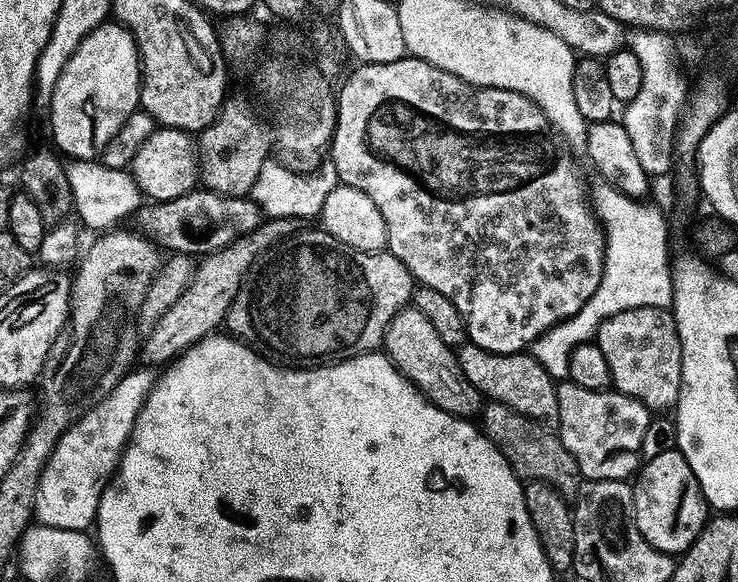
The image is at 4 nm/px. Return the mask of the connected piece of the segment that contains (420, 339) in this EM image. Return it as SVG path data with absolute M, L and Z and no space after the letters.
M409 306L399 312L388 324L384 335L382 351L385 356L392 359L392 364L407 378L417 390L423 394L432 404L437 404L442 410L446 410L452 416L472 418L481 411L482 397L478 389L462 374L462 366L456 361L456 352L438 334L434 326L430 326L430 320L426 314L422 314L415 306Z

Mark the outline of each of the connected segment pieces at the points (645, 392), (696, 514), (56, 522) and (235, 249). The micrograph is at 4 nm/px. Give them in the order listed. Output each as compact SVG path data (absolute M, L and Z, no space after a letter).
M669 309L622 310L622 314L614 314L601 322L594 343L606 357L606 366L610 366L611 387L615 391L642 402L649 410L668 410L675 405L682 382L682 346L676 320Z
M676 448L658 454L653 460L643 461L634 480L634 510L642 538L659 552L669 554L687 552L710 519L710 509L698 486L698 478L694 478L690 462L686 462Z
M129 372L105 400L75 420L60 436L40 475L40 486L36 491L34 516L40 519L37 521L43 527L83 532L95 525L104 489L120 467L120 458L128 447L136 419L153 385L154 377L150 373Z
M268 218L250 234L240 236L230 246L203 257L182 298L170 310L161 313L153 323L157 324L153 326L152 333L146 336L142 344L142 360L148 364L164 364L167 360L175 361L192 345L197 344L206 336L213 335L219 329L216 327L219 324L221 327L225 323L228 308L234 302L240 289L245 287L257 258L281 240L295 236L297 231L298 224L295 220Z

